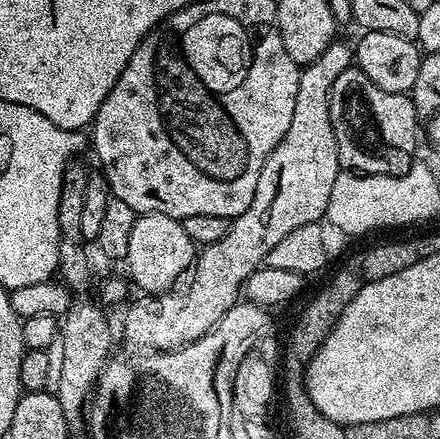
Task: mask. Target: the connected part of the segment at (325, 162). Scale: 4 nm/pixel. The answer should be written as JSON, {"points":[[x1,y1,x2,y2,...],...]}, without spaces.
{"points":[[333,41,318,61,301,70,290,129,286,129,286,137,278,141,262,165,254,201,250,201,246,213,231,220,228,232,218,241,199,248,183,285,158,295,140,297,144,299,133,298,127,304,124,335,140,346,137,348,174,351,198,341,228,310,241,302,240,295,242,299,248,279,258,268,265,266,270,249,274,249,282,237,294,233,301,225,320,223,325,218,330,189,342,171,334,129,330,125,330,89,334,81,338,81,338,73,354,63,353,48,340,42]]}

